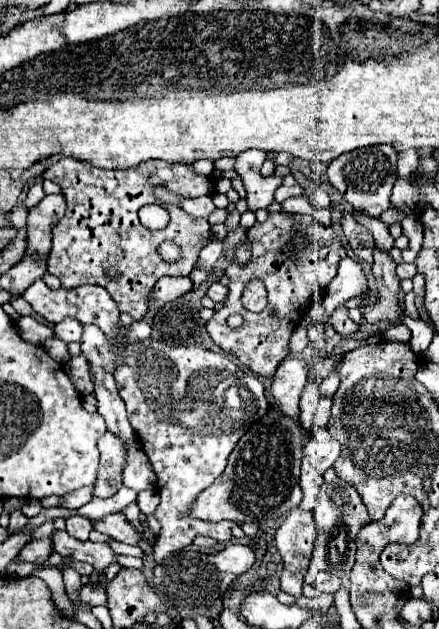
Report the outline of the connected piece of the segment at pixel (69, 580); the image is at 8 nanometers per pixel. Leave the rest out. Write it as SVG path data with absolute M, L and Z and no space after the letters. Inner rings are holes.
M70 557L64 558L64 569L63 569L63 583L65 586L66 593L68 598L71 601L74 601L78 597L78 591L80 591L80 575L74 571L74 567L70 565Z

